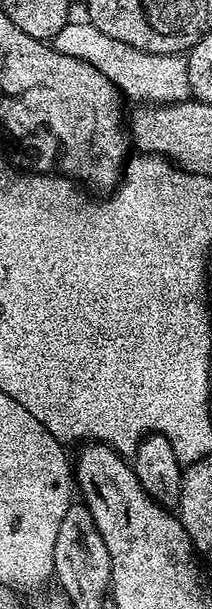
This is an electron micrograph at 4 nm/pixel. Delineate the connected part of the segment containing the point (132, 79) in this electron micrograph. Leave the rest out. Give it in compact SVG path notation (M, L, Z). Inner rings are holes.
M74 19L55 34L52 46L59 53L82 58L98 67L127 98L138 98L138 101L152 105L172 104L189 98L191 89L187 58L179 54L144 52L140 48L130 47L128 43L122 43L121 40L111 39L103 33L96 37L98 32L100 31L91 22ZM92 41L96 41L96 45L92 45ZM88 49L92 49L92 53L88 53Z

